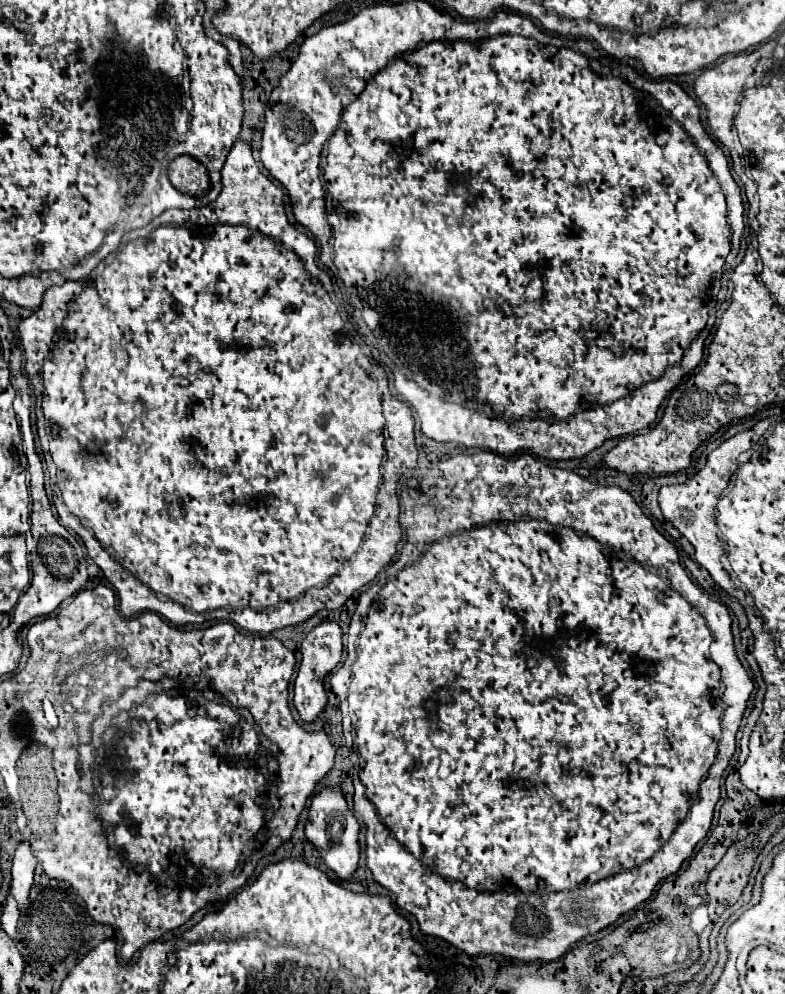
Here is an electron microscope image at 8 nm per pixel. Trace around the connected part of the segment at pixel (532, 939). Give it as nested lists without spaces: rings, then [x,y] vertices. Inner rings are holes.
[[[491,451],[445,459],[429,469],[425,483],[429,483],[429,489],[431,489],[431,501],[429,501],[431,513],[427,513],[427,519],[423,521],[423,525],[415,525],[415,521],[407,521],[409,541],[404,545],[399,559],[377,575],[379,586],[371,587],[359,596],[348,630],[347,650],[353,648],[353,651],[347,651],[347,658],[351,660],[346,660],[342,667],[337,667],[329,678],[332,691],[340,699],[340,710],[343,713],[349,711],[352,722],[353,745],[348,749],[353,767],[349,775],[351,777],[352,771],[358,772],[358,778],[365,785],[365,788],[360,788],[359,780],[353,782],[355,789],[353,803],[354,812],[359,813],[359,819],[363,819],[363,823],[367,825],[367,867],[385,889],[395,893],[395,903],[417,917],[419,927],[425,935],[441,937],[469,955],[499,953],[519,961],[537,961],[537,959],[555,961],[581,937],[605,929],[607,925],[615,923],[623,913],[631,911],[633,907],[649,899],[655,885],[667,875],[677,873],[681,863],[695,849],[695,845],[707,835],[711,827],[715,803],[721,797],[719,781],[725,767],[729,765],[729,759],[735,753],[735,735],[741,727],[741,719],[747,707],[747,699],[753,691],[753,683],[735,655],[731,617],[727,607],[709,599],[709,594],[691,581],[691,577],[683,571],[679,563],[677,547],[655,529],[651,519],[623,489],[601,487],[571,471],[553,469],[543,461],[535,459],[531,453],[523,453],[515,461]],[[589,537],[597,539],[601,545],[619,549],[623,553],[601,547],[597,541],[591,541]],[[413,545],[425,553],[413,557]],[[721,681],[727,687],[723,693],[723,701],[727,709],[721,701]],[[581,883],[593,883],[593,885],[583,891],[565,891]]]

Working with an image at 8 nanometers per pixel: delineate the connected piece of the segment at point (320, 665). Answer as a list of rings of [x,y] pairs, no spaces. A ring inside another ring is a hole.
[[[325,621],[321,625],[317,625],[301,643],[301,665],[299,665],[299,673],[295,679],[293,703],[295,703],[299,717],[305,723],[313,723],[319,717],[319,713],[325,709],[327,691],[323,687],[323,681],[325,681],[327,673],[339,663],[339,659],[341,659],[341,629],[333,621]]]

